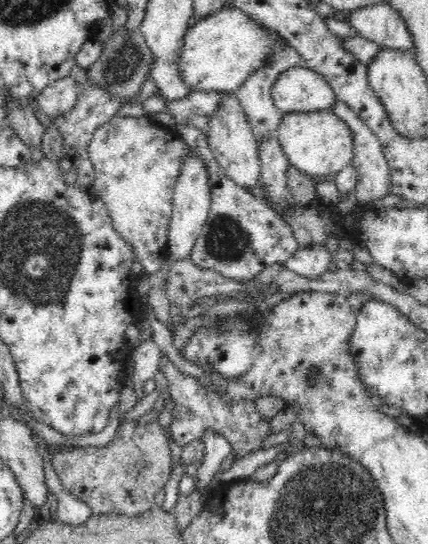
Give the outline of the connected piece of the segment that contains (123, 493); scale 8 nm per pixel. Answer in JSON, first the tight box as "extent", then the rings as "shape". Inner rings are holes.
{"extent":[45,418,172,518],"shape":[[[127,418],[105,447],[51,445],[45,441],[45,448],[63,490],[83,501],[97,515],[113,513],[143,518],[154,508],[155,495],[164,489],[172,470],[171,449],[165,429],[158,421],[138,425]]]}

